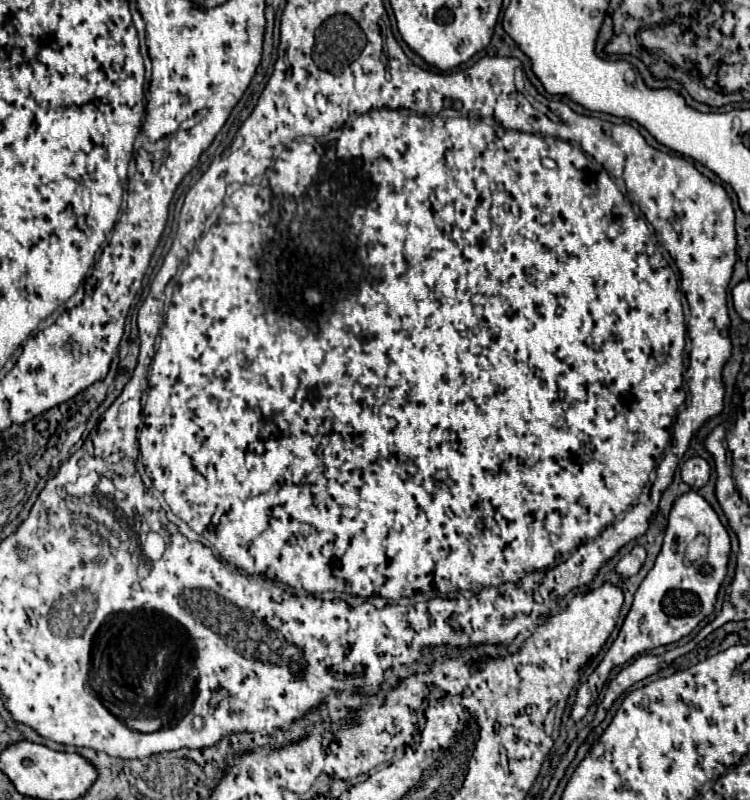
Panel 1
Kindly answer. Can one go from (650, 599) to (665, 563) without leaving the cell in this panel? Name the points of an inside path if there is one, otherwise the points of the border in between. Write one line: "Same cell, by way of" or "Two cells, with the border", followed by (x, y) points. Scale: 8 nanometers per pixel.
Same cell, by way of (661, 584)

